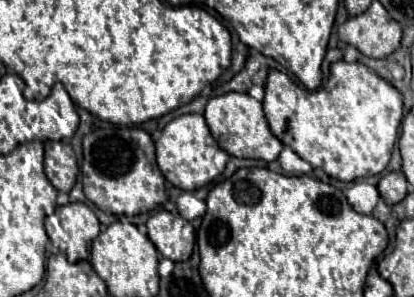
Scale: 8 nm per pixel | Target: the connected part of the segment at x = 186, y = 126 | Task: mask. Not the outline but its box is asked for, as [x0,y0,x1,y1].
[155,115,229,191]

